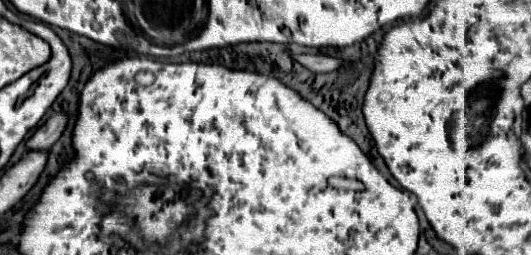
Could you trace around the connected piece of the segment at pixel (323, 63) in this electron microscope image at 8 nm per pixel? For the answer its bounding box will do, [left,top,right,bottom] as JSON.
[292,53,342,73]

